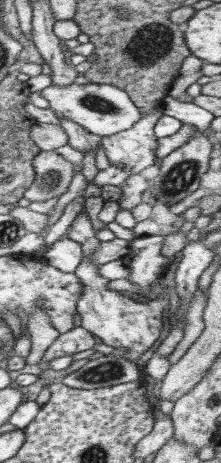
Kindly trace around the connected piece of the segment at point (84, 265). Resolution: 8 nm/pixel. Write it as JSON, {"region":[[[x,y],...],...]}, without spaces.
{"region":[[[85,211],[80,212],[70,226],[72,228],[68,234],[65,234],[66,237],[80,244],[82,248],[82,258],[73,273],[81,286],[80,296],[76,300],[76,312],[81,321],[80,327],[90,332],[92,336],[100,338],[100,341],[106,346],[128,350],[124,357],[126,360],[134,362],[154,345],[160,335],[161,313],[163,309],[169,308],[166,287],[161,286],[160,294],[145,304],[134,301],[130,296],[126,297],[116,291],[111,291],[107,287],[108,279],[98,275],[99,265],[96,262],[90,262],[91,256],[97,251],[101,242],[96,239],[95,231],[92,229]]]}

